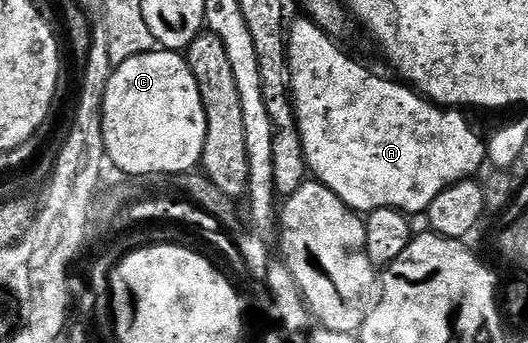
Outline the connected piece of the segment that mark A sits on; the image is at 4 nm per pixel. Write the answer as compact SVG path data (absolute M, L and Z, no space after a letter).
M306 17L286 31L288 85L296 110L309 172L328 186L351 211L398 209L409 216L428 206L450 185L473 178L484 163L484 143L460 109L441 107L395 78L383 79L340 48L341 44Z

